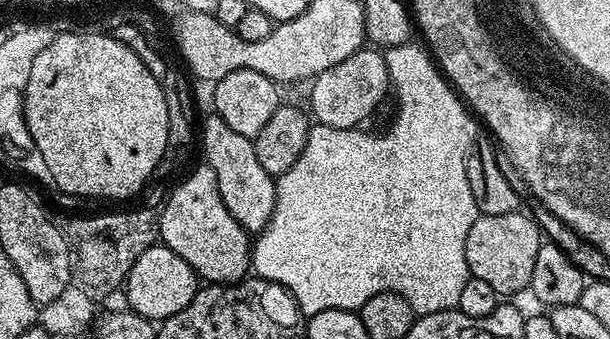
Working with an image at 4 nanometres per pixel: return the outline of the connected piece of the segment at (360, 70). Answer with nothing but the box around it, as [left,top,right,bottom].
[311,48,389,129]

